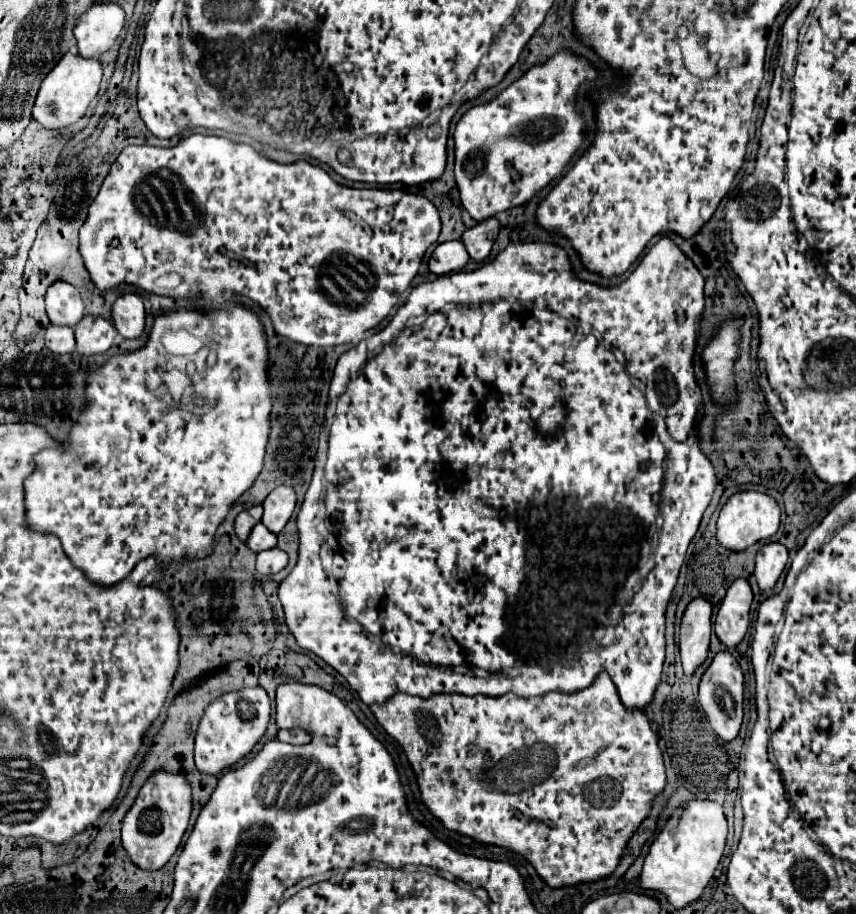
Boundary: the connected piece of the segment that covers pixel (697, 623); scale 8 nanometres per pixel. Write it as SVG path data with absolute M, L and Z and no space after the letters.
M705 597L693 599L683 613L679 649L685 675L691 675L707 657L711 637L711 615L713 603Z

